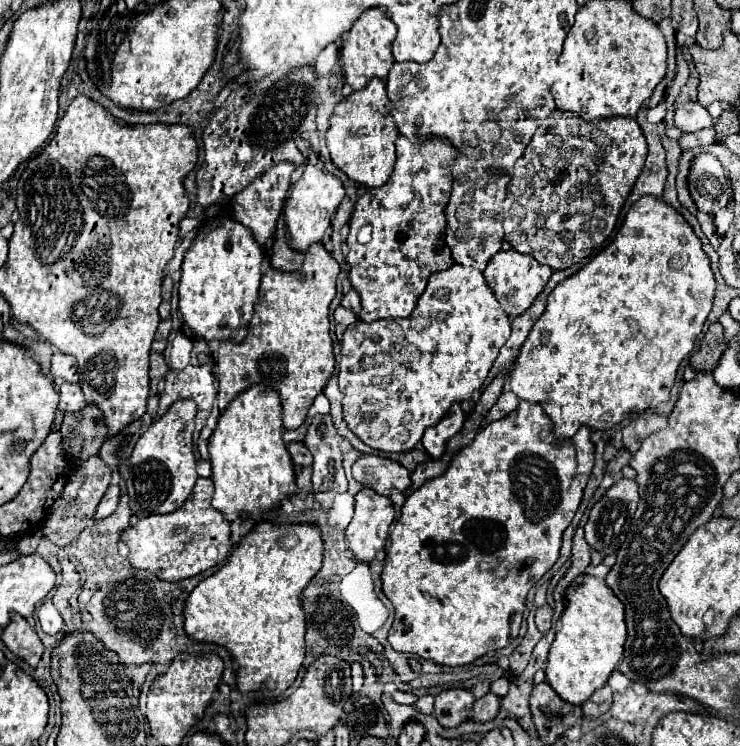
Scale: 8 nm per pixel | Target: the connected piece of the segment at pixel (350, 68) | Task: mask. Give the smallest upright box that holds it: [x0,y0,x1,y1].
[341,8,397,90]

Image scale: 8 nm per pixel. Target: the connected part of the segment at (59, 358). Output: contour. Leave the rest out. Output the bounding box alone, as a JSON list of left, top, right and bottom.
[51,352,77,382]

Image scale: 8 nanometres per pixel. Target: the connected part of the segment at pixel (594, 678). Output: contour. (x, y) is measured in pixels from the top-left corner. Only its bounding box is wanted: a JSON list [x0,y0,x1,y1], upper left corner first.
[547,574,627,704]

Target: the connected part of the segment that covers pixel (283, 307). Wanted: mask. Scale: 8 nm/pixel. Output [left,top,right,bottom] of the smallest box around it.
[219,242,339,430]

